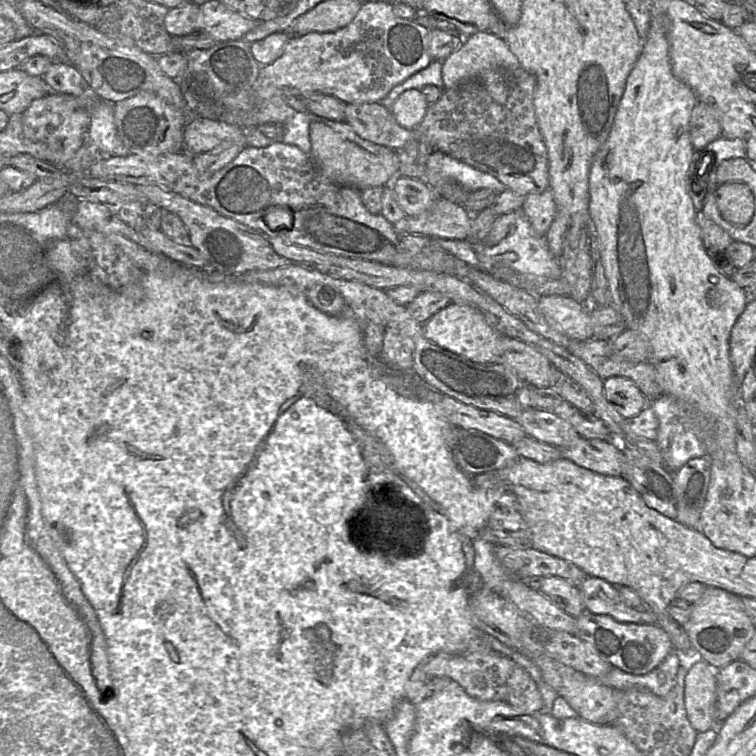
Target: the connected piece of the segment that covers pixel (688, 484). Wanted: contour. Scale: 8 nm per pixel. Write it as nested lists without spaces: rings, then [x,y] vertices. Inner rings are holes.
[[[709,457],[692,458],[673,472],[677,504],[676,521],[698,530],[711,476]]]

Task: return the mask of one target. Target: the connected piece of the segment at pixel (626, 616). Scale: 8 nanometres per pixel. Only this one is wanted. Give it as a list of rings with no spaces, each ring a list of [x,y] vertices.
[[[588,576],[577,588],[582,596],[585,610],[594,614],[609,615],[616,621],[624,623],[656,624],[655,615],[649,606],[646,610],[637,610],[628,606],[622,599],[616,586],[601,578]]]

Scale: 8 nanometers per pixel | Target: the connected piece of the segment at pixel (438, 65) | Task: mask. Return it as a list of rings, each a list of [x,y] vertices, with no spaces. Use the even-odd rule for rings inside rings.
[[[432,61],[426,68],[420,70],[404,82],[395,86],[381,101],[381,104],[390,110],[395,100],[403,92],[409,89],[421,90],[428,85],[434,85],[443,89],[442,63],[440,61]]]

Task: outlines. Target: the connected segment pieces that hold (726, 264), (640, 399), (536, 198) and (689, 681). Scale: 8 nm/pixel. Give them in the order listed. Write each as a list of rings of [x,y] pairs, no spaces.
[[[696,211],[696,222],[701,230],[704,247],[715,266],[728,278],[731,278],[736,267],[729,258],[728,248],[733,239],[715,222],[702,212]]]
[[[622,376],[605,379],[604,394],[606,400],[625,419],[638,415],[649,403],[639,387]]]
[[[548,188],[541,193],[527,195],[520,210],[534,231],[540,236],[546,236],[557,213],[557,206]]]
[[[694,657],[685,677],[684,703],[687,718],[697,732],[715,728],[716,678],[709,664]]]

